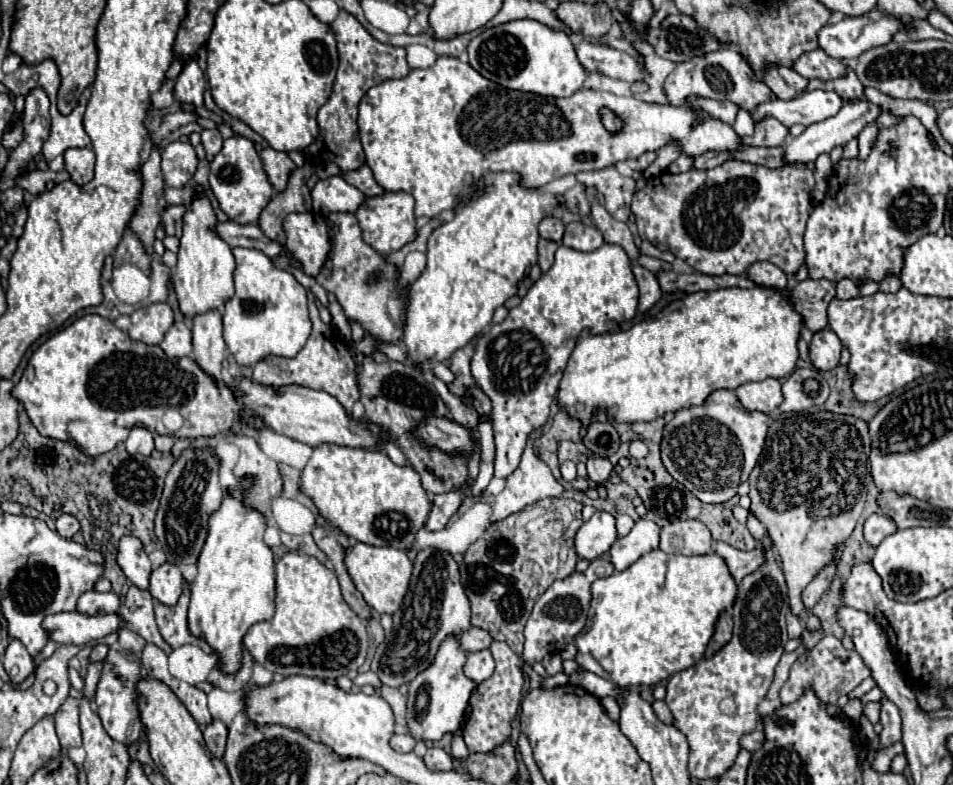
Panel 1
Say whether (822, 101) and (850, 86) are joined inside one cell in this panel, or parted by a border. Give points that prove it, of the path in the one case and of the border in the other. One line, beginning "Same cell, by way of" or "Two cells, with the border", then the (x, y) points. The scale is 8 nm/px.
Two cells, with the border (807, 91), (834, 91), (836, 94), (838, 94), (838, 96), (840, 96), (840, 98), (842, 98), (843, 103)

